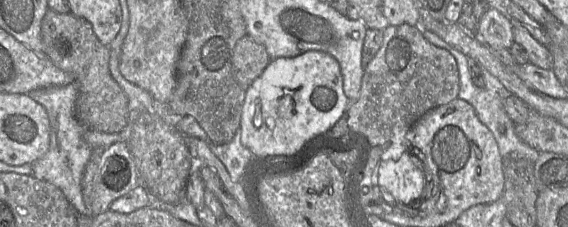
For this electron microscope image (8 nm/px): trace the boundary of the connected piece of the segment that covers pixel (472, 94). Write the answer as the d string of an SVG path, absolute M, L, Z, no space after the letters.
M424 30L423 35L428 42L437 47L441 47L448 50L455 57L458 65L460 79L460 90L458 93L458 98L465 100L466 102L471 104L479 120L492 132L499 147L499 151L502 157L502 163L504 158L506 158L512 153L517 153L523 156L524 158L528 159L529 161L535 163L540 153L534 148L530 147L525 142L523 142L517 136L515 132L515 124L509 118L508 114L504 109L504 100L511 95L511 92L509 92L503 86L503 84L483 66L481 75L483 75L484 87L476 86L472 80L472 75L469 68L469 58L465 54L463 54L450 44L446 43L441 37L439 37L432 31Z

